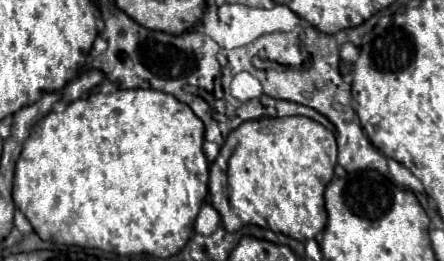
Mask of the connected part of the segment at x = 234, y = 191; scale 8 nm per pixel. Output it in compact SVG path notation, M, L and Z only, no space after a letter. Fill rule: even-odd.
M286 116L286 118L260 118L254 122L244 122L226 138L218 158L210 166L210 196L212 206L218 210L222 224L228 232L234 232L246 224L270 228L282 232L300 242L316 238L326 222L324 190L334 176L336 166L336 138L322 124L306 116Z

